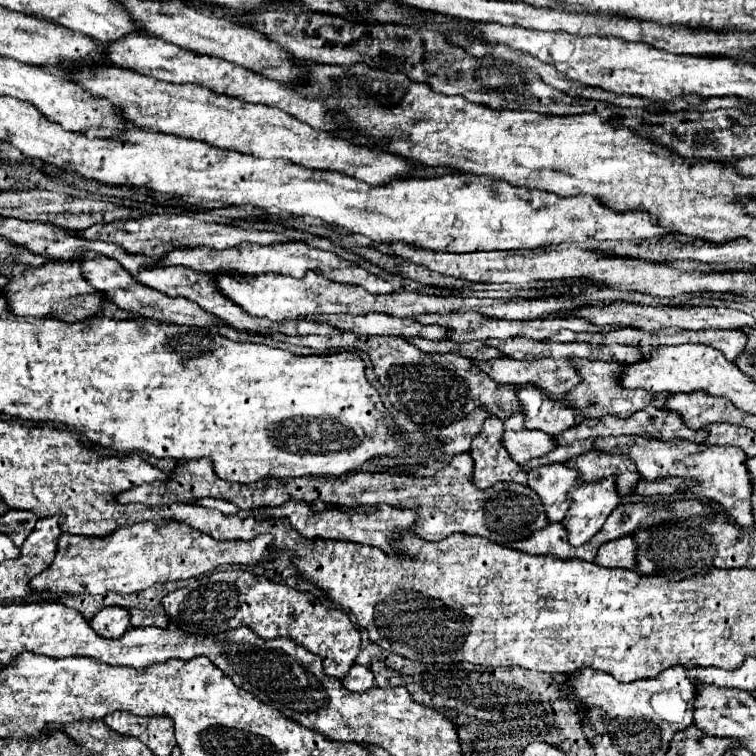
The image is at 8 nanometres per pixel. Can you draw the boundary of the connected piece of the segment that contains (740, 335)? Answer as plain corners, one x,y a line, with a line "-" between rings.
707,329
707,331
703,331
703,335
705,335
705,343
715,349
721,349
729,361
733,361
741,355
741,349
745,349
745,341
747,341
747,335
739,329
737,331

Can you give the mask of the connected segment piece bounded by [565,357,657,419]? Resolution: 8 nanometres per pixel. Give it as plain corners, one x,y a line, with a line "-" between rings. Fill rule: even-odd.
573,359
575,367
579,369
583,381
571,389
565,399
569,401
571,407
577,407
585,417
591,419
599,419
603,415
617,415
621,419
631,417
631,413
645,409
649,403
657,401
657,395
653,393
645,393
645,389
621,389
621,385
617,385
617,381
613,381
613,373
617,373
617,365
621,365
619,361
587,361
587,359

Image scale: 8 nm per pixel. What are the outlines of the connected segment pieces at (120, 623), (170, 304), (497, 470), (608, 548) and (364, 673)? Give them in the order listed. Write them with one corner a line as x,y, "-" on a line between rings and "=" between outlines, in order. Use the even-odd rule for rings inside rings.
117,605
109,607
109,609
101,609
91,619
89,625
101,637
119,637
129,629
129,611
127,609
117,609
=
83,253
81,257
83,263
83,277
89,281
89,285
93,285
97,291
105,293
107,299
111,299
117,307
133,311
141,317
149,317
149,319
159,319
159,321
171,321
177,325
197,325
197,327
207,327
211,323
217,323
221,319
217,319
215,315
203,311
199,305
195,305
193,301
187,301
183,297
169,297
161,291
149,289
147,285
141,285
137,279
133,279
115,259
109,259
105,255
99,253
=
489,417
483,425
481,435
477,435
471,443
471,457
475,461
473,483
479,489
487,489
497,481
515,481
527,485
527,471
517,465
505,447
501,447
503,421
499,417
=
621,537
621,539
601,545
599,553
595,557
595,563
603,565
603,567
635,569
637,567
637,559
635,559
637,551
639,551
639,545
633,541
633,537
=
353,665
349,675
343,679
343,687
349,691
357,691
357,693
363,693
363,691
371,689
373,685
375,685
373,673
363,665

